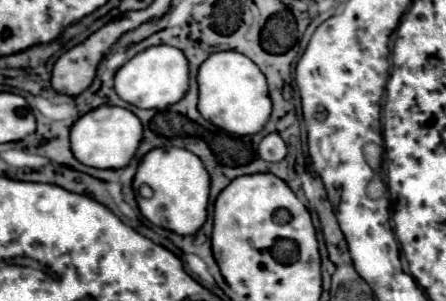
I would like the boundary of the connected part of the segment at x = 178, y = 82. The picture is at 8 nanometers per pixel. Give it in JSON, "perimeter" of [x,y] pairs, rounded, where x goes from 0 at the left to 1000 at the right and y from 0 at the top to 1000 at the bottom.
{"perimeter":[[[379,150],[330,156],[258,243],[258,309],[276,336],[316,362],[370,362],[397,342],[415,316],[419,289],[424,289],[419,196],[410,169]]]}

